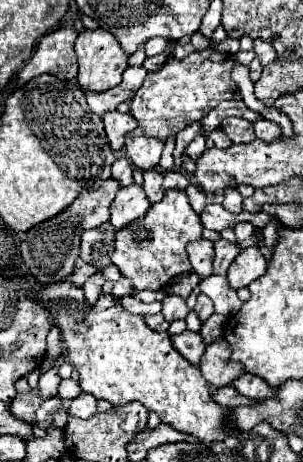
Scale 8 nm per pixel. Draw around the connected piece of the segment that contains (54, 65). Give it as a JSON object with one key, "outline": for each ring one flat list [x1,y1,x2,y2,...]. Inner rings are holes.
{"outline":[[71,26,45,34,39,40,31,60,21,68,17,86,41,74,55,74,61,80,75,78,77,76,77,56,73,52,75,38,77,34]]}

